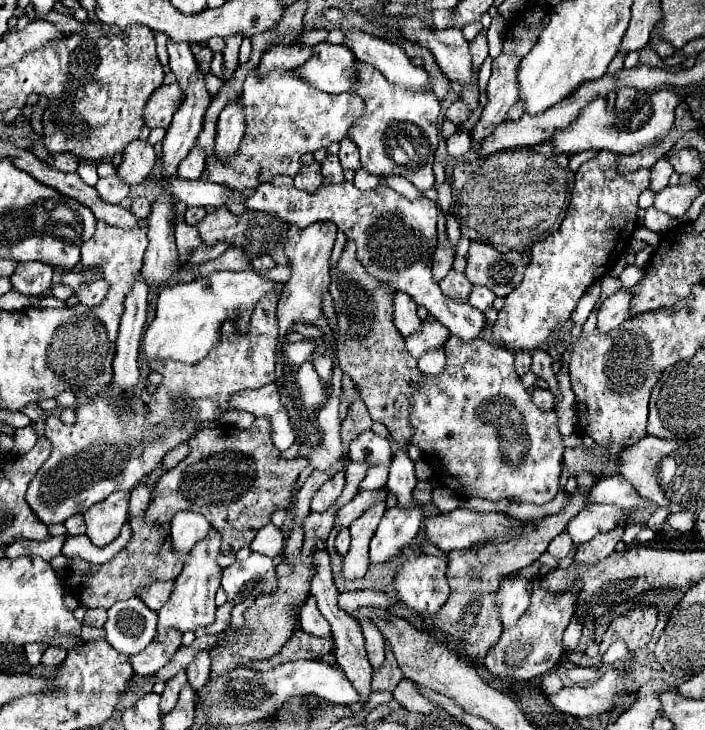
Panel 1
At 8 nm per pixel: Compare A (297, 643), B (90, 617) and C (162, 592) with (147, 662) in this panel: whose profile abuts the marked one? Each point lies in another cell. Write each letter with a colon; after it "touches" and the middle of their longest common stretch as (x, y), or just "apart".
A: apart
B: apart
C: apart

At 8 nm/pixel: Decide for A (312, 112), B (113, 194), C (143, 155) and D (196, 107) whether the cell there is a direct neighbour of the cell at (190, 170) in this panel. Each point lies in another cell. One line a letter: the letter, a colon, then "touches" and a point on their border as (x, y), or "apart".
A: touches (203, 170)
B: apart
C: apart
D: touches (181, 160)

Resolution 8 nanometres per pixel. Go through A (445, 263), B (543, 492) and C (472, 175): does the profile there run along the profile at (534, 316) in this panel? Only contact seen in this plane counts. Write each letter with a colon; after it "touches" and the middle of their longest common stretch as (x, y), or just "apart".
A: apart
B: touches (504, 346)
C: touches (563, 216)

